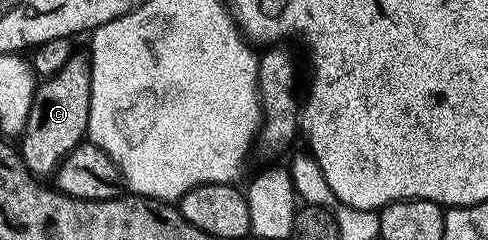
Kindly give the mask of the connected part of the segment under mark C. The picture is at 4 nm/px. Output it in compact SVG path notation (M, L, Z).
M80 53L72 54L57 72L47 76L35 88L24 131L18 139L20 156L31 175L51 176L66 157L66 153L85 142L90 121L91 92L92 61L87 54Z

